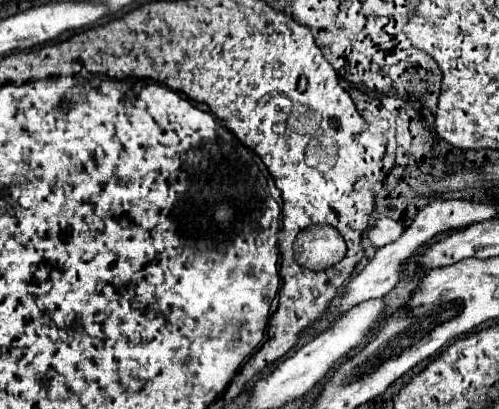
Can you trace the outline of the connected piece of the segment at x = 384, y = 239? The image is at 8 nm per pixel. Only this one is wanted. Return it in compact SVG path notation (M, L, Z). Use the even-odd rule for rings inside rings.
M378 219L372 227L372 231L368 233L372 245L378 249L378 247L384 247L392 241L396 241L400 235L404 233L404 225L394 221L394 219Z

